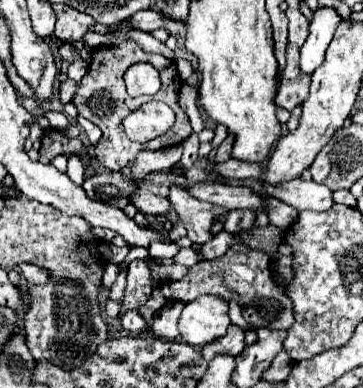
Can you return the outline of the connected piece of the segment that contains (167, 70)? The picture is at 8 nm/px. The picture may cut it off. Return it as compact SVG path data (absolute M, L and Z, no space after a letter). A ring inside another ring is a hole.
M123 40L119 46L103 46L103 48L95 48L91 52L91 64L87 68L87 74L81 78L79 82L79 88L77 88L77 94L73 98L73 104L77 108L77 112L91 120L95 126L101 128L103 136L99 140L99 144L95 146L95 160L99 160L105 168L109 170L121 170L125 168L127 164L131 164L139 152L143 150L161 150L161 148L167 148L167 146L175 146L175 144L181 144L189 134L191 134L191 124L189 124L189 118L187 114L179 108L177 104L177 94L179 94L179 88L181 88L181 80L179 80L179 74L177 74L177 68L175 68L175 62L165 58L165 56L159 56L159 54L145 54L135 40ZM137 62L155 62L155 68L159 70L161 74L161 90L155 94L155 96L145 96L145 98L131 98L125 90L125 82L123 82L123 74L125 70L131 66L131 64L137 64ZM151 100L161 100L165 102L167 106L171 106L171 110L175 112L175 124L171 128L171 132L167 134L161 134L159 138L155 140L149 140L147 144L139 144L139 142L131 142L121 126L123 118L137 110L141 104L145 102L151 102Z

